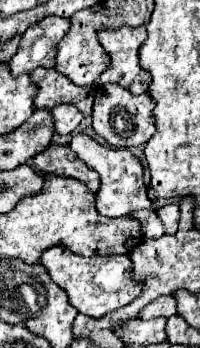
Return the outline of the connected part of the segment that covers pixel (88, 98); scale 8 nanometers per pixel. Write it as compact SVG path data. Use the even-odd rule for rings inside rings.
M38 67L36 71L30 73L32 81L38 85L38 95L34 99L36 107L54 107L60 103L70 103L78 107L78 111L84 117L92 115L92 105L94 105L94 87L76 87L66 75L62 75L56 69L44 69Z

